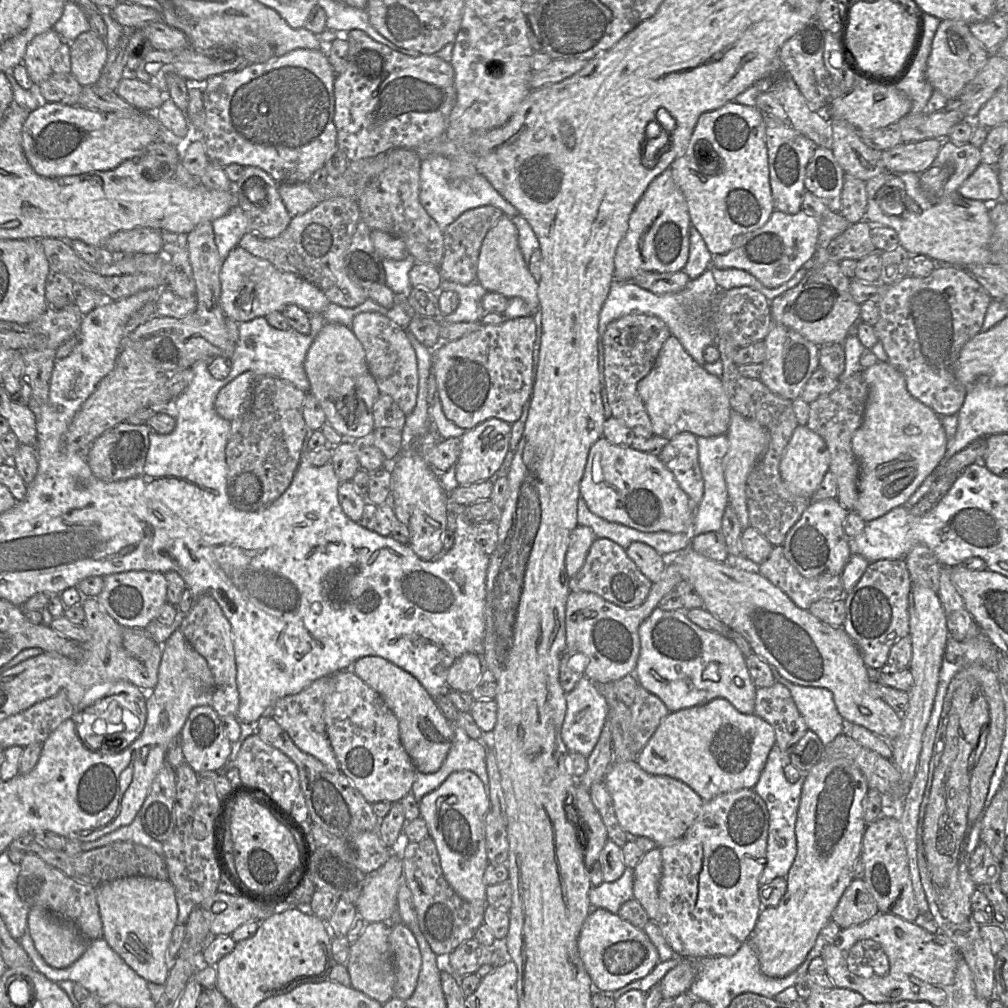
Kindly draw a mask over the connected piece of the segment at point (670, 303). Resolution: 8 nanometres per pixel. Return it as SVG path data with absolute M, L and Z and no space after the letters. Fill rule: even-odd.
M691 225L689 229L689 255L686 265L683 268L683 271L689 276L690 281L683 290L676 293L658 295L639 287L633 281L620 281L613 278L609 294L601 308L598 323L598 371L605 420L611 417L611 409L608 403L604 381L604 347L602 338L610 322L626 315L645 314L660 318L668 326L671 335L678 339L685 351L698 364L704 366L705 370L710 374L721 378L723 373L721 359L713 363L706 363L703 356L706 347L716 345L714 333L712 333L707 326L700 326L690 322L688 319L689 309L708 310L712 302L712 296L717 292L717 284L709 269L712 258L713 255L709 252L702 236L697 229Z

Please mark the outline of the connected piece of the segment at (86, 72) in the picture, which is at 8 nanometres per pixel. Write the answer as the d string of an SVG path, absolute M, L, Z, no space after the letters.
M90 30L71 42L70 47L71 74L82 86L96 84L108 56L105 40Z

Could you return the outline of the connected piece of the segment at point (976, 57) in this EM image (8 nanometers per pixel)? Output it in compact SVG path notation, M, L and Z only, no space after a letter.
M941 20L927 60L926 78L939 100L953 100L986 65L989 53L971 33L969 24L958 20Z

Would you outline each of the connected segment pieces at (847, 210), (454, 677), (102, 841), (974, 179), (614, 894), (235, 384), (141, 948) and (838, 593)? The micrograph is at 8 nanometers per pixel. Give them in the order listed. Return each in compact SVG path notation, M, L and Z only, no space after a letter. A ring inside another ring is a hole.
M845 174L840 214L852 225L865 219L866 210L866 182Z
M465 653L450 667L447 683L450 689L471 692L486 669L484 658L475 653Z
M138 815L129 825L108 833L95 841L81 842L82 851L90 851L118 841L130 841L150 848L158 855L164 855L163 843L150 837L142 826L142 821Z
M979 164L976 170L962 183L957 192L967 199L979 200L989 206L1001 200L1001 188L997 167Z
M626 867L616 881L602 882L591 888L589 902L592 908L602 908L617 914L620 906L634 898L633 896L634 869Z
M247 371L222 387L214 402L218 415L231 422L243 414L250 404L252 386L258 377L265 376Z
M131 876L102 883L95 888L95 893L103 925L103 938L110 948L147 982L165 985L169 975L166 955L178 917L178 903L173 884L169 880Z
M782 545L773 547L768 558L759 564L758 572L804 610L816 601L844 596L841 575L823 579L805 578L787 560Z

